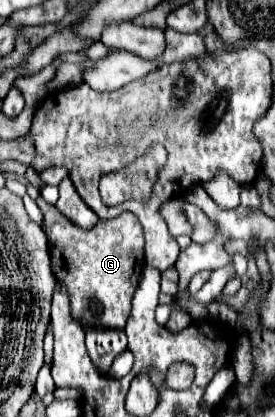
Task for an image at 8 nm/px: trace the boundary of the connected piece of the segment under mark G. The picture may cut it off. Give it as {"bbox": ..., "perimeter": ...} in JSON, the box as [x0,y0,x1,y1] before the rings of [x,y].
{"bbox":[37,196,145,330],"perimeter":[[[41,196],[37,198],[37,206],[43,212],[41,228],[43,228],[47,242],[49,242],[51,270],[53,270],[57,282],[65,284],[65,290],[67,290],[67,296],[69,296],[69,306],[71,306],[71,318],[77,320],[77,322],[85,320],[85,326],[93,326],[93,328],[123,330],[125,322],[129,318],[133,290],[137,290],[137,276],[141,274],[143,264],[145,264],[145,258],[143,258],[143,228],[137,222],[137,218],[133,214],[125,212],[125,214],[113,218],[113,220],[97,222],[93,228],[85,230],[85,228],[79,228],[77,224],[69,222],[63,214],[59,214],[59,210],[55,206],[49,206]]]}

